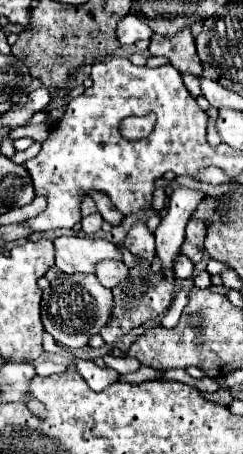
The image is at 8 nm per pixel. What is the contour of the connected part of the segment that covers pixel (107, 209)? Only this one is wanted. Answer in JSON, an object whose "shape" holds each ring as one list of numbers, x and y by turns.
{"shape":[[87,193,93,201,95,201,95,205,97,205,97,211,101,213,101,217,105,219,105,221,109,221,113,227,115,225,119,225,121,221,123,221,123,215,121,213,117,213,117,209,113,209,113,203,109,201,109,197,105,195,105,193]]}

